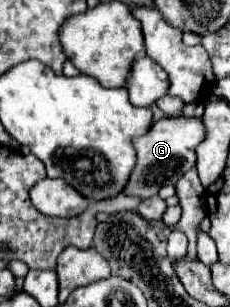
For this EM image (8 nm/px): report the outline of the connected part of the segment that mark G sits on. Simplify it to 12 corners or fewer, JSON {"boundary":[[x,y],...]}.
{"boundary":[[202,118],[156,120],[134,138],[126,196],[150,198],[196,162]]}

